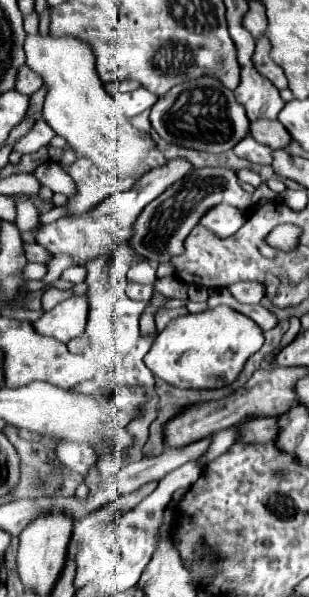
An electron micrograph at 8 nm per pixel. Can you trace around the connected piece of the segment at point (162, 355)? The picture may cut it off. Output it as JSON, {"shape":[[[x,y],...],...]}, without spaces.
{"shape":[[[216,306],[200,314],[172,320],[156,336],[144,362],[156,378],[162,378],[176,388],[224,388],[238,380],[246,360],[256,354],[262,344],[264,336],[256,322],[228,306]]]}

